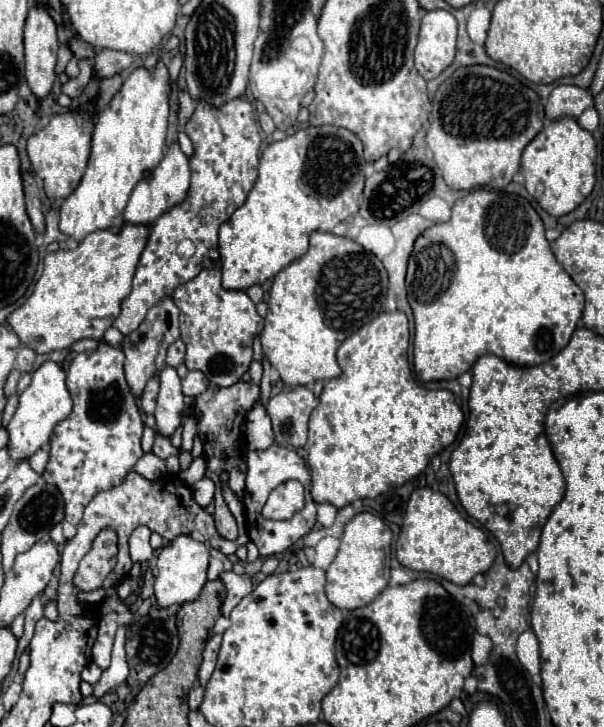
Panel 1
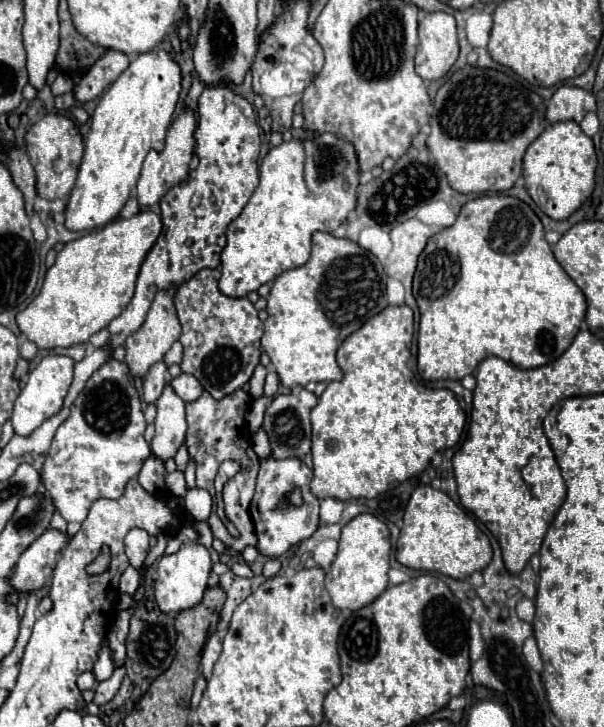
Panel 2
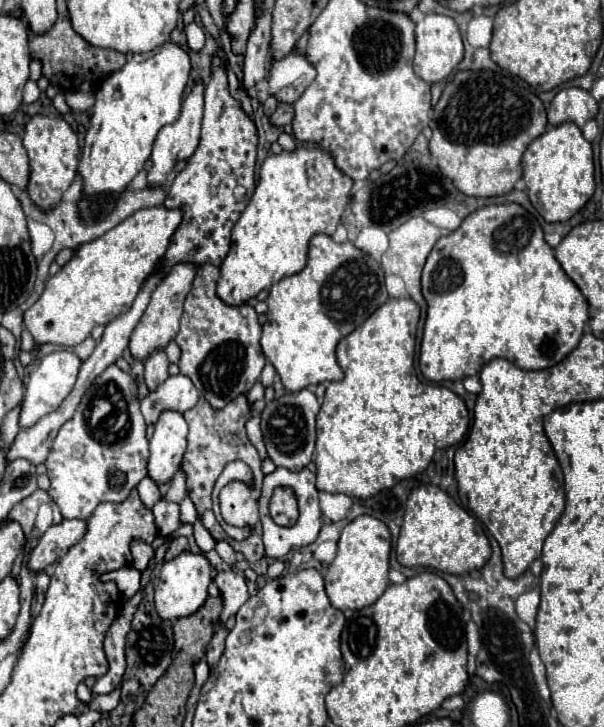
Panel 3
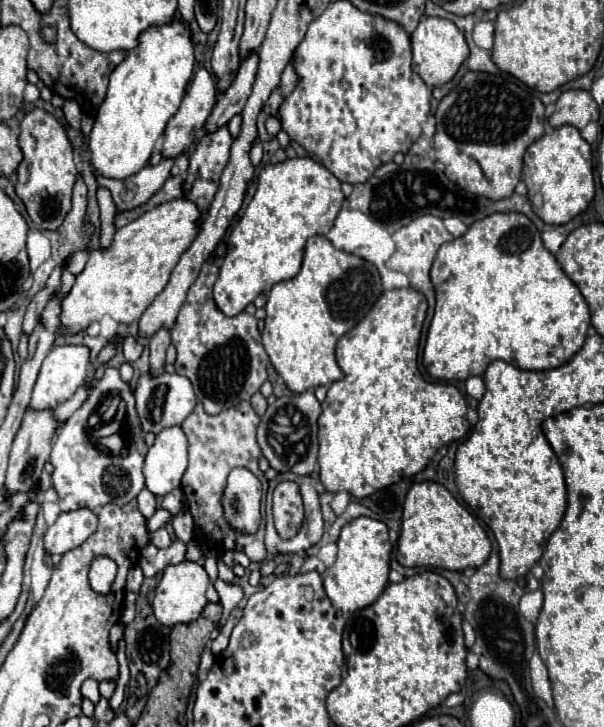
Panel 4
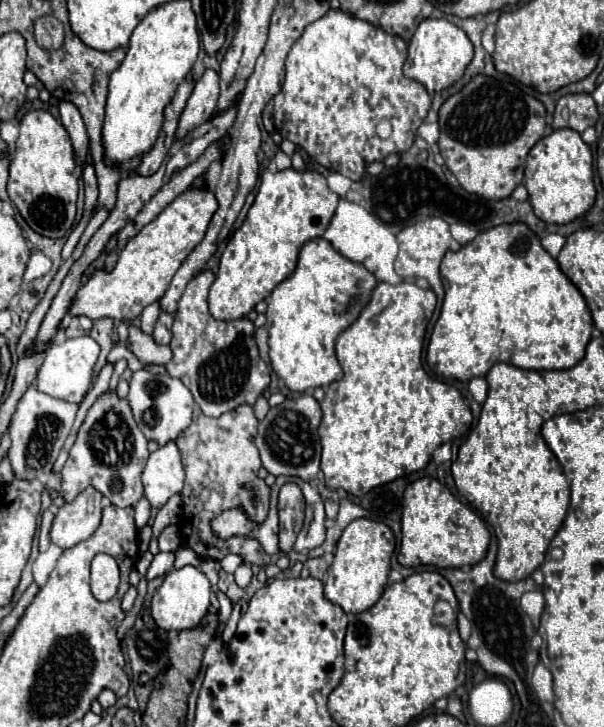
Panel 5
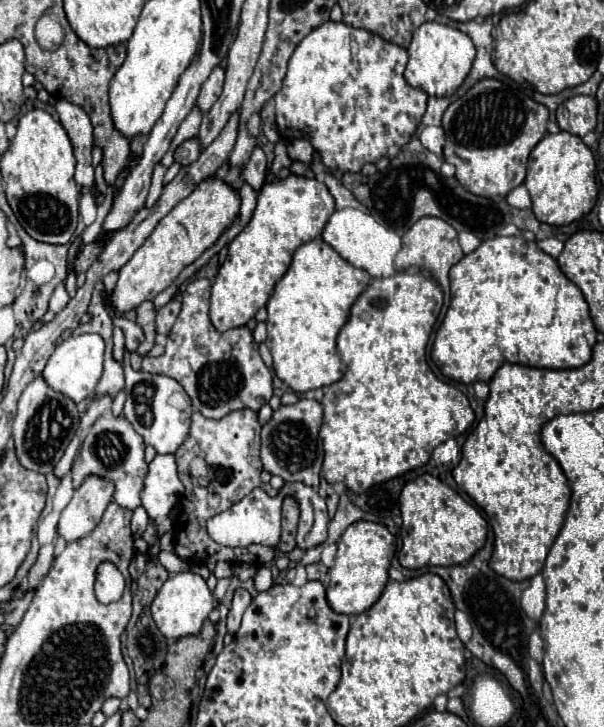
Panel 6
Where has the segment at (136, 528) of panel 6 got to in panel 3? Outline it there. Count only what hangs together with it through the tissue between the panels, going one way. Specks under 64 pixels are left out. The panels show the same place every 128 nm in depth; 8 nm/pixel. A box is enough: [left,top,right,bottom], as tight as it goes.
[138,476,160,508]

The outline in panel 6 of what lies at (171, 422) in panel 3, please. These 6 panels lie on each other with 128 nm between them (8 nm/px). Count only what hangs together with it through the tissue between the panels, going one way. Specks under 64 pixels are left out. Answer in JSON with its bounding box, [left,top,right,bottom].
[140,454,184,540]

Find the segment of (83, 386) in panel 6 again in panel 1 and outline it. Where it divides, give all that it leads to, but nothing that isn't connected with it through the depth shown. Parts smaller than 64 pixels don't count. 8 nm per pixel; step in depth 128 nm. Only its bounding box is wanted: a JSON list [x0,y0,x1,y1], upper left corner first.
[8,360,72,466]

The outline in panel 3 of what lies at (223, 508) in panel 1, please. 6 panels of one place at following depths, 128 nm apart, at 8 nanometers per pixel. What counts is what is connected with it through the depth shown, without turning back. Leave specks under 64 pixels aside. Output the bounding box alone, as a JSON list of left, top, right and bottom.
[182,394,262,542]

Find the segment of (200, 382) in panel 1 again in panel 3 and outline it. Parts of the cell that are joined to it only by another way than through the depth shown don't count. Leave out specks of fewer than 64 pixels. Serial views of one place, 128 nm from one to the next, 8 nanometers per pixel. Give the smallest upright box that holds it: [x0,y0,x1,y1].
[140,374,198,424]

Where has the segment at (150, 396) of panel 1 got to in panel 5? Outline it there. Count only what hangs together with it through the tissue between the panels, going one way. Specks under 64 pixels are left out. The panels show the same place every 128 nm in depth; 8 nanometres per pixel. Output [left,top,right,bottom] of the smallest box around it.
[152,312,174,344]

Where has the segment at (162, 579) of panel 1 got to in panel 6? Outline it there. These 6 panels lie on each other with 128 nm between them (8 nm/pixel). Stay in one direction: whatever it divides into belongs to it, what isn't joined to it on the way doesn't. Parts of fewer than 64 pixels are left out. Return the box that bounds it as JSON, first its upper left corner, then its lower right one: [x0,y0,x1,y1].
[152,570,214,640]

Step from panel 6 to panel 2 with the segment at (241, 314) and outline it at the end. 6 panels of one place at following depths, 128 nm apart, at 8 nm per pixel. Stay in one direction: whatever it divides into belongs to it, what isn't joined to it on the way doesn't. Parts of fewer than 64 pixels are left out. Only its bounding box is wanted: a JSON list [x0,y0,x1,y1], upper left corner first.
[218,134,358,298]

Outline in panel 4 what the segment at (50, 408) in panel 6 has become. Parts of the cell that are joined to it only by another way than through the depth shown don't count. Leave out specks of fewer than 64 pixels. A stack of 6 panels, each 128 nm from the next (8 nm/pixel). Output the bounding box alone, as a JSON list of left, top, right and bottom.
[4,408,64,494]

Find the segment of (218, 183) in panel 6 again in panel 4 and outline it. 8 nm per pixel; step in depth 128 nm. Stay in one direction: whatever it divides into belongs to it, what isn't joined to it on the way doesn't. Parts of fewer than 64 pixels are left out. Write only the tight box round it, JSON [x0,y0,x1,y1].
[60,198,200,332]

